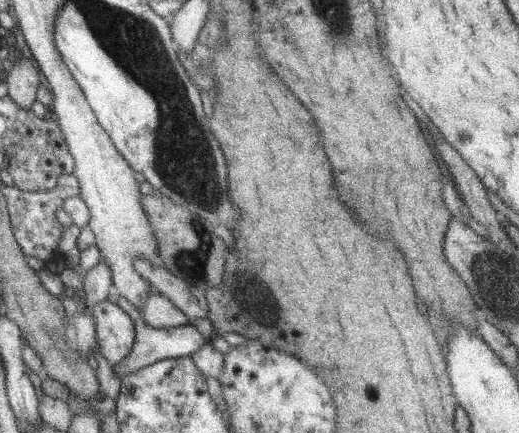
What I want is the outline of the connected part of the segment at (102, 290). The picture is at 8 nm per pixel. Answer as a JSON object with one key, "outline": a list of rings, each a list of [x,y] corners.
{"outline":[[[102,259],[95,267],[82,275],[83,288],[87,298],[83,298],[83,301],[80,302],[80,304],[92,308],[96,304],[107,300],[109,288],[113,284],[113,277],[111,277],[110,268],[102,261]]]}

